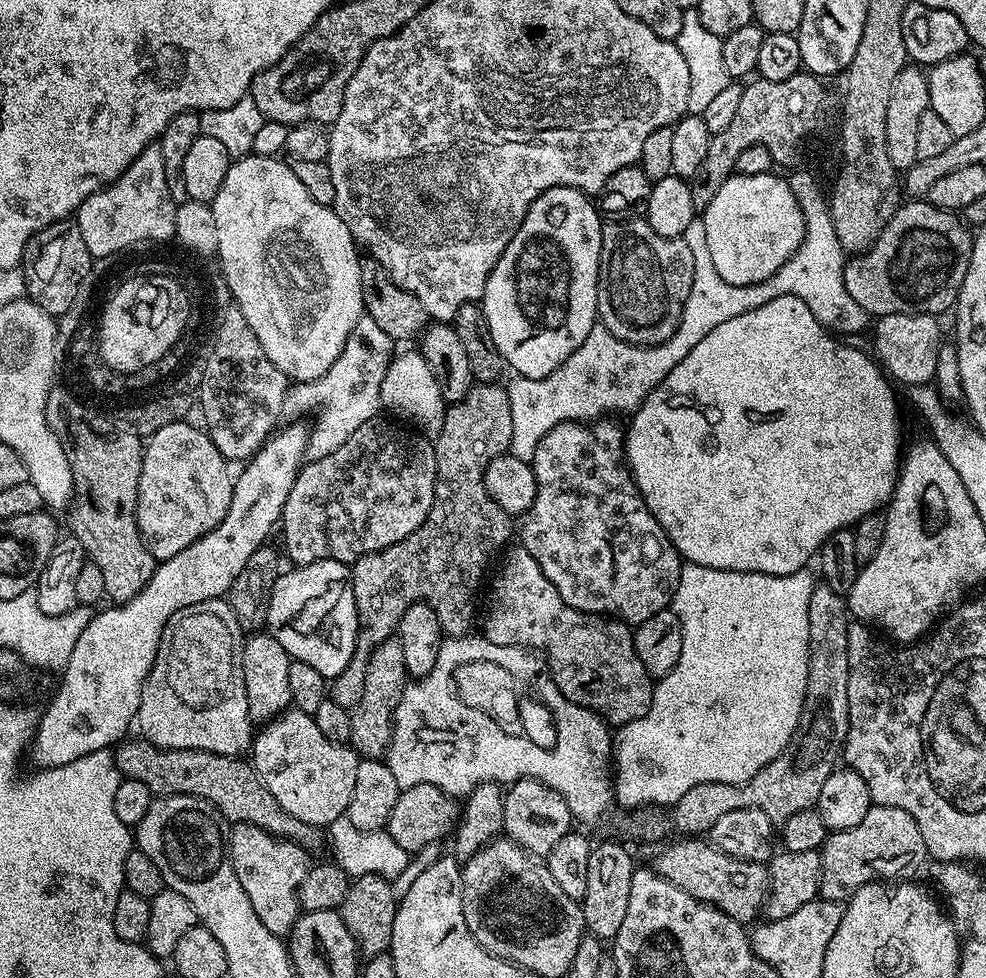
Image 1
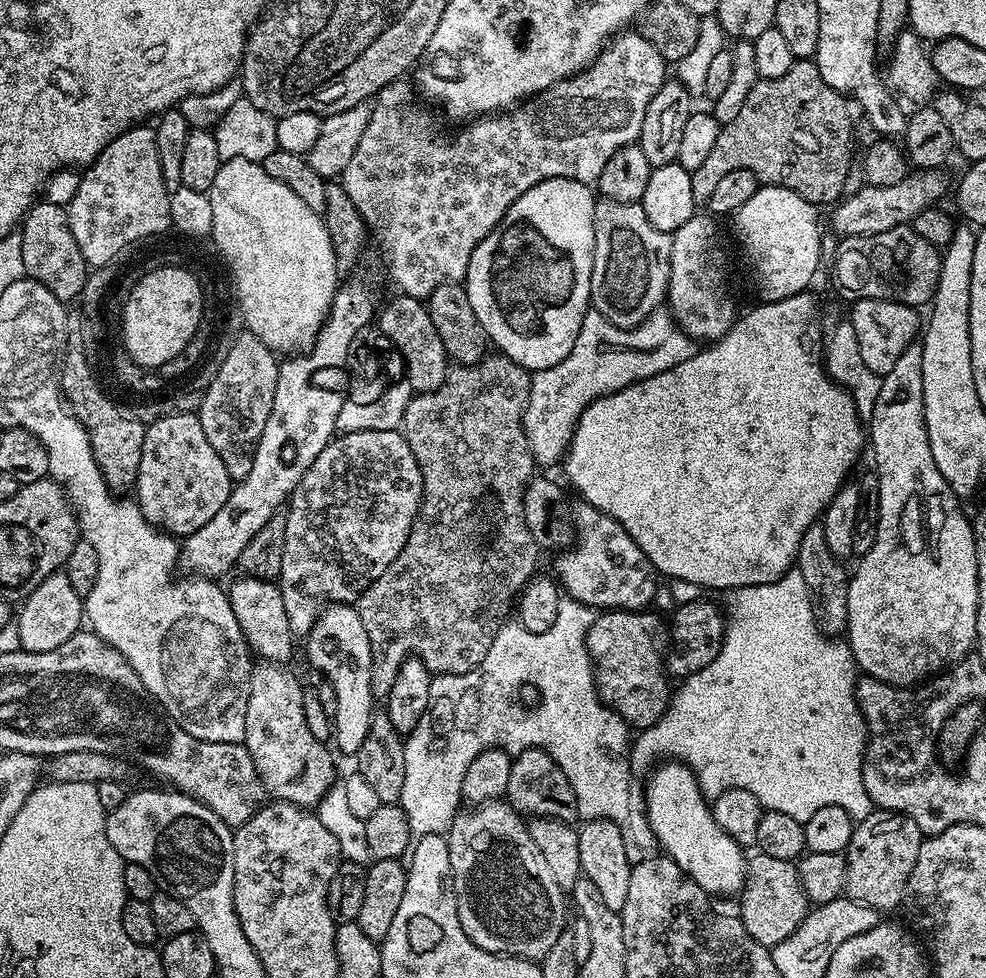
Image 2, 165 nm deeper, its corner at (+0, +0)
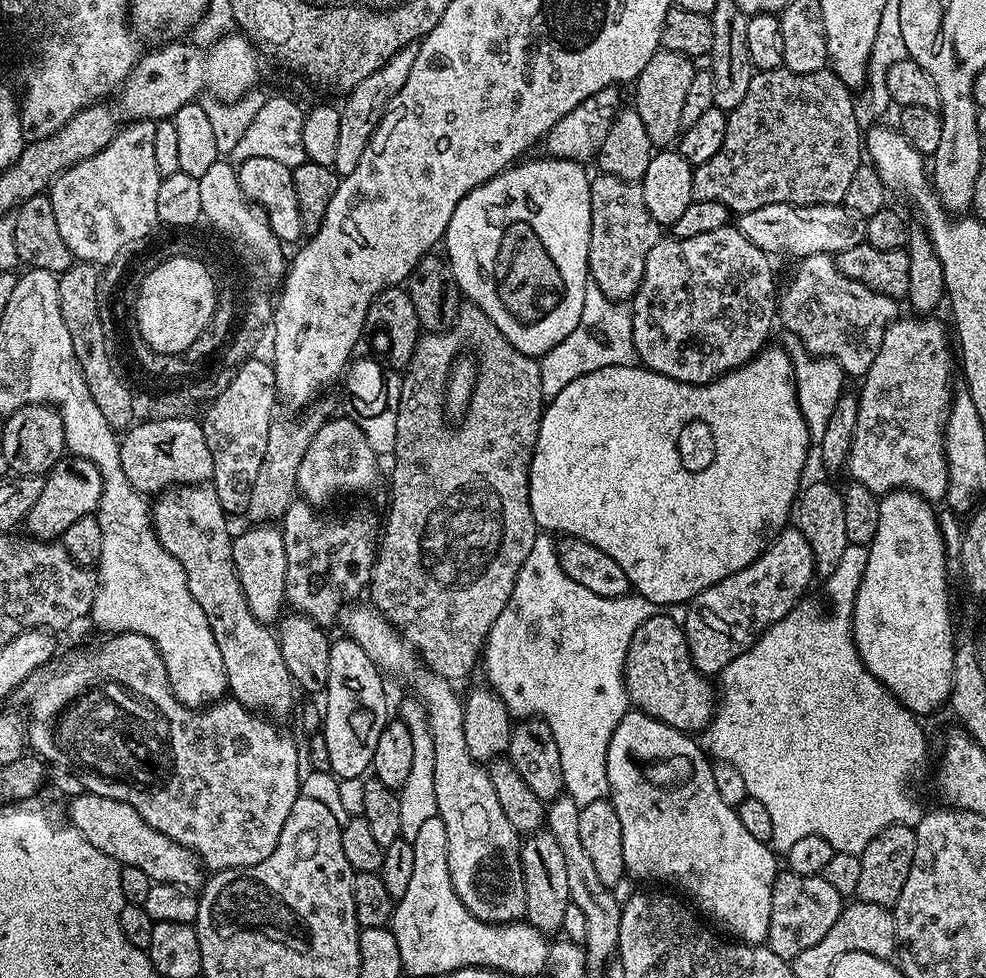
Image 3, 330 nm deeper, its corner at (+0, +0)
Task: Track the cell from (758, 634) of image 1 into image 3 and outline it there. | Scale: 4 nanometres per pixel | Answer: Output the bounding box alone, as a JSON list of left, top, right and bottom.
[702,544,928,856]

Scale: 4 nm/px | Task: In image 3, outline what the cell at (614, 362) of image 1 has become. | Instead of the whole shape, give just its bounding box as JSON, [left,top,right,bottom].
[539,282,636,398]

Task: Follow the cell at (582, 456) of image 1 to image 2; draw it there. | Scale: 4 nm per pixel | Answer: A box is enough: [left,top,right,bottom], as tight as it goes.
[555,502,657,610]

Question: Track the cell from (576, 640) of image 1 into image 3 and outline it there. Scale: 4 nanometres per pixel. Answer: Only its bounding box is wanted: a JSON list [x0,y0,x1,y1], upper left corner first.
[624,614,718,733]

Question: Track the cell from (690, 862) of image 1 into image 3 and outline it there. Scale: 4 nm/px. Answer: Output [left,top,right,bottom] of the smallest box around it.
[766,870,846,961]

